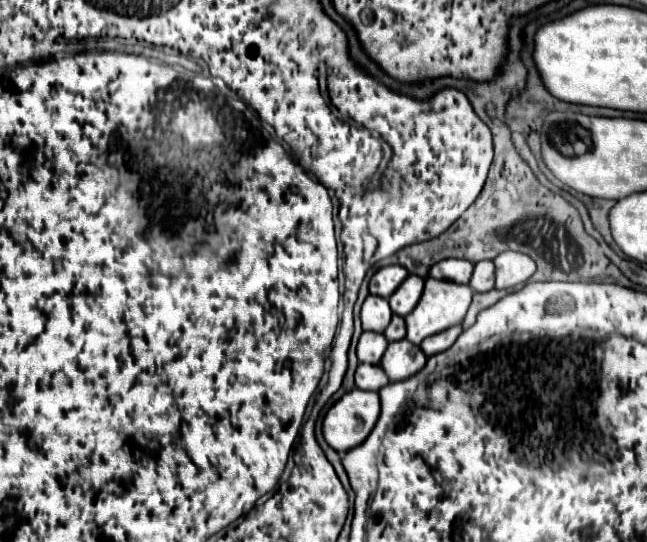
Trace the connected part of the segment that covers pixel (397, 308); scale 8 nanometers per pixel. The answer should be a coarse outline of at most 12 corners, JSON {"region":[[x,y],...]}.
{"region":[[414,274],[388,298],[392,312],[406,316],[422,296],[424,278]]}

